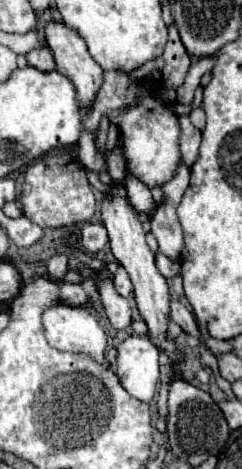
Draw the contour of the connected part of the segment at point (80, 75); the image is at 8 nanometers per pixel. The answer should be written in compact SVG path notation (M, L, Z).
M50 21L46 23L46 43L50 45L52 49L52 55L54 55L54 61L56 61L56 69L68 77L72 81L72 85L76 87L76 99L78 99L78 107L80 111L88 113L92 109L92 103L96 101L96 95L104 83L104 71L100 69L100 65L90 57L88 53L88 47L86 43L78 37L76 31L64 27L62 23L56 23L56 21Z

